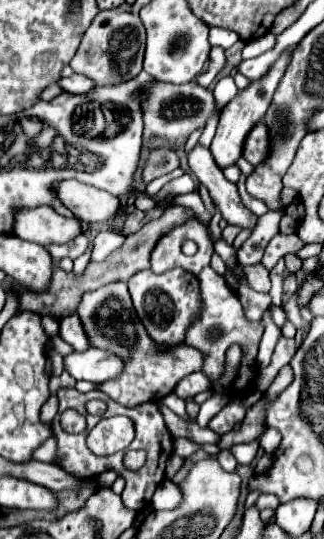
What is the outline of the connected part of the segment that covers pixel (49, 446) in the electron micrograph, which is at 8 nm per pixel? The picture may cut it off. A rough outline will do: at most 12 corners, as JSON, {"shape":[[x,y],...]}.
{"shape":[[49,437],[33,451],[35,461],[53,463],[55,439]]}

